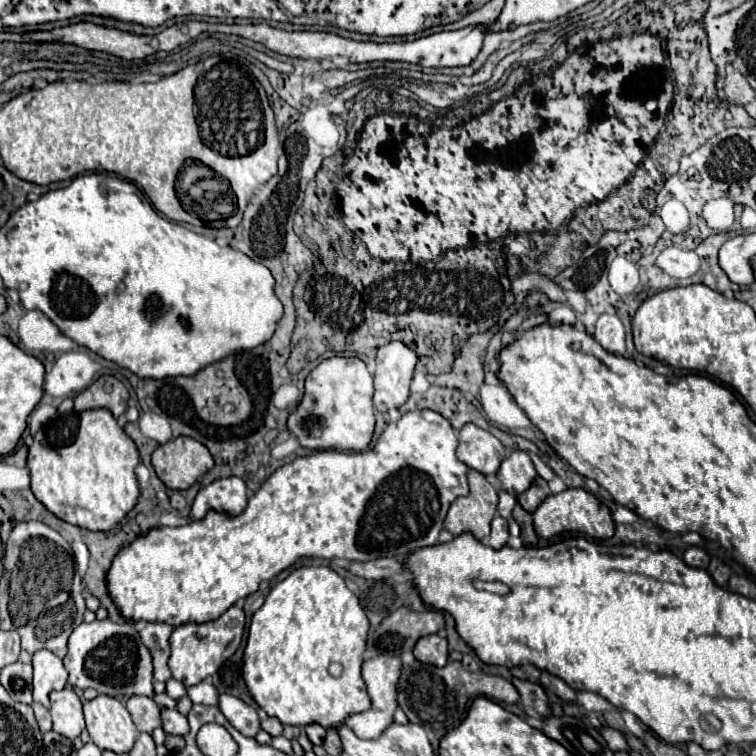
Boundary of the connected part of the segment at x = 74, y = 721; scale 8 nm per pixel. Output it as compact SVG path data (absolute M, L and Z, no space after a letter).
M65 686L59 692L53 692L51 696L51 718L53 718L53 730L59 732L65 738L77 738L81 730L85 728L81 700L75 694L71 686Z

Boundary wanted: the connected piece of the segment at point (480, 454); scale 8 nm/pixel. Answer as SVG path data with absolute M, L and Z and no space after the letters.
M465 424L461 428L457 458L469 468L485 476L495 474L495 470L499 468L499 462L505 456L507 456L505 446L491 432L475 424Z

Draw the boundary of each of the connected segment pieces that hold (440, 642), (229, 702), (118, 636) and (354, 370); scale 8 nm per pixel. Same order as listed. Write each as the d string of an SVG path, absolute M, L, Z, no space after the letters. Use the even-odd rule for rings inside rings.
M431 634L431 636L423 636L417 640L415 648L413 648L413 654L419 662L423 664L435 664L435 666L445 666L447 664L447 656L449 656L449 650L447 650L447 640L437 636L437 634Z
M221 694L219 696L219 710L233 724L233 728L237 728L243 736L255 738L255 734L259 732L261 720L257 716L257 710L253 706L245 704L243 700L239 700L231 694Z
M95 620L81 624L73 630L67 644L67 656L63 658L65 670L69 672L69 684L73 688L95 688L107 696L133 696L143 694L153 698L153 666L149 650L139 642L139 632L133 622L111 622Z
M331 356L305 378L301 402L289 412L287 432L307 450L365 450L375 428L373 378L359 358Z

